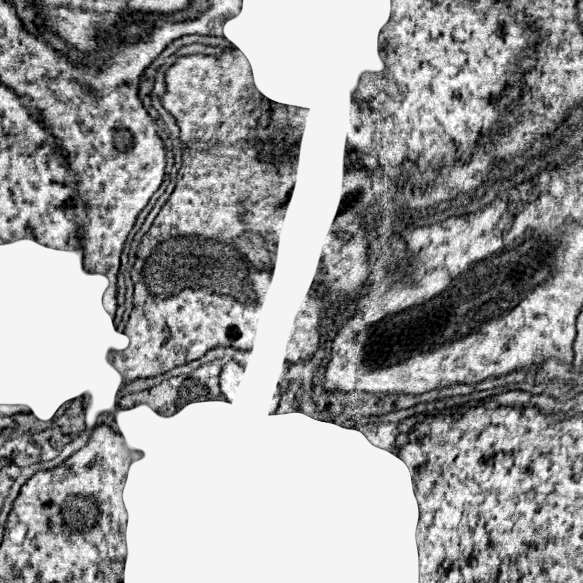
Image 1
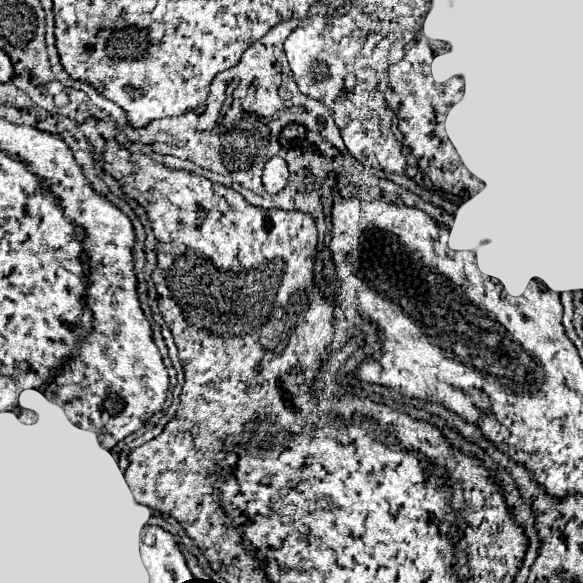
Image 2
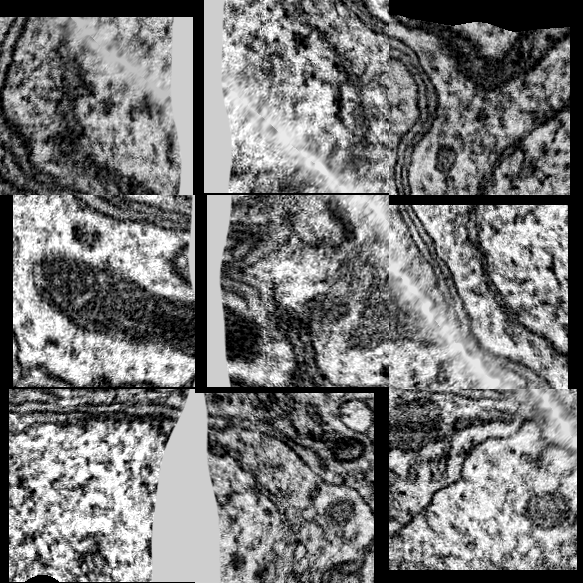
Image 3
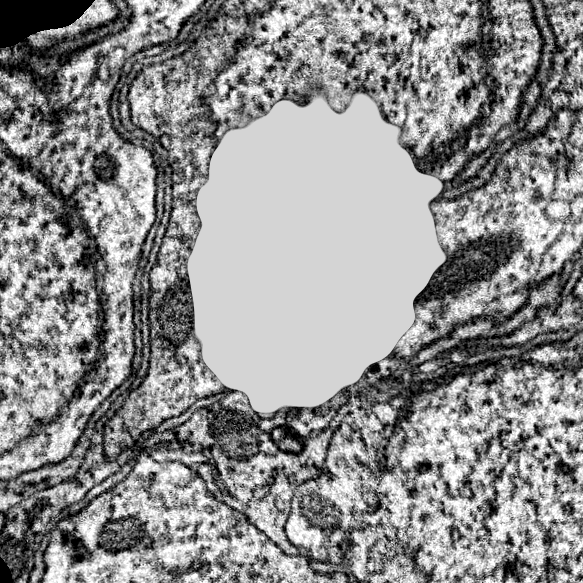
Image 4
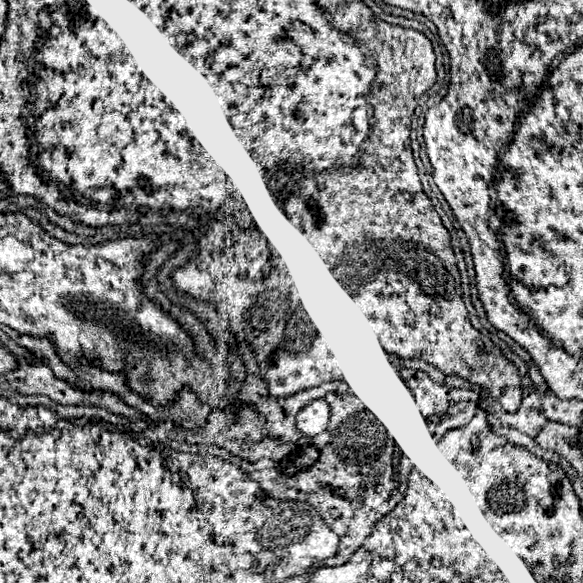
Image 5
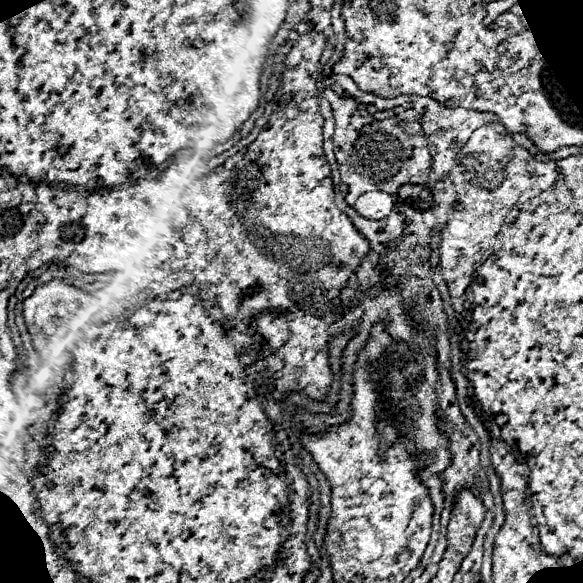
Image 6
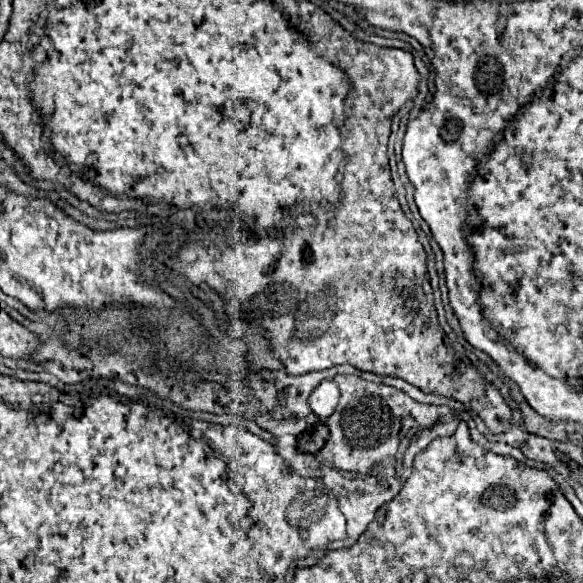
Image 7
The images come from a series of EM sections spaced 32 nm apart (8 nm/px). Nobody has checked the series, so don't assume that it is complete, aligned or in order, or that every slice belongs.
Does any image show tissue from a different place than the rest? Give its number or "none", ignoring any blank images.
none

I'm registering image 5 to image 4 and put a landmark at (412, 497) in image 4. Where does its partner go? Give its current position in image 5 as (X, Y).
(175, 538)

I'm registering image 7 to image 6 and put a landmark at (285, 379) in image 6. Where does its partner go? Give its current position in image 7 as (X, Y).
(212, 238)

